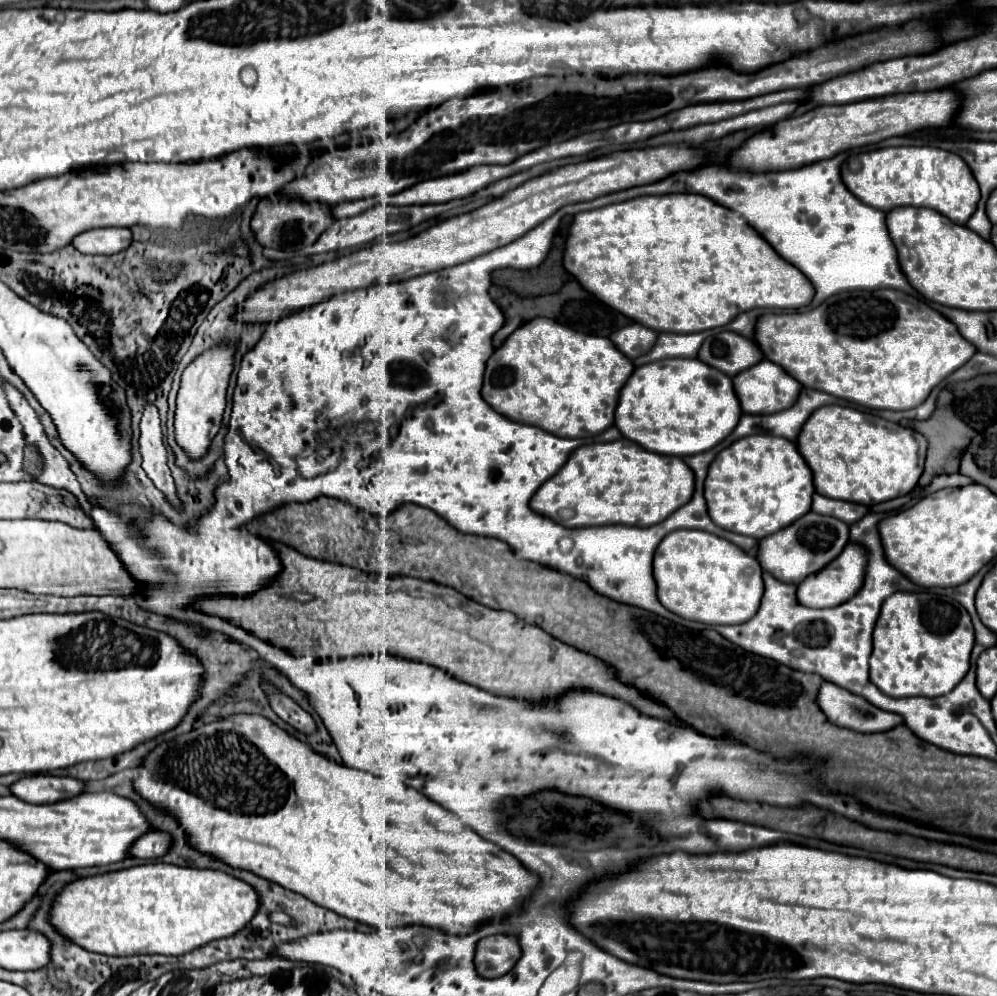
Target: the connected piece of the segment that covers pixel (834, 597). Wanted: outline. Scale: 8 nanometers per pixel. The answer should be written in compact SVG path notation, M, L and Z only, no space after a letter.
M849 542L845 546L845 552L841 552L841 556L837 560L833 560L833 564L827 564L821 572L807 576L797 586L799 604L805 604L809 608L829 608L829 606L843 604L845 600L849 600L849 596L857 594L857 588L861 588L861 576L865 576L865 564L867 564L865 548Z

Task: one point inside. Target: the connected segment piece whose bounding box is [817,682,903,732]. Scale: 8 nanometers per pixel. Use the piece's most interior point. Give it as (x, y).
(845, 709)

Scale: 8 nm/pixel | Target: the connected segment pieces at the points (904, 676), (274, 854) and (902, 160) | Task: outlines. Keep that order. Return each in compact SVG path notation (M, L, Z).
M897 592L883 602L873 632L871 682L893 698L943 696L969 670L973 642L971 618L959 602L931 592Z
M233 714L223 720L205 724L201 728L201 736L199 736L199 730L193 730L189 734L179 734L169 742L157 744L145 756L143 764L139 766L139 772L133 778L133 788L151 806L173 816L177 820L177 824L183 828L183 832L187 834L189 846L195 848L199 854L215 856L221 862L225 860L227 866L237 868L237 870L249 870L255 876L271 880L291 892L297 892L297 894L309 898L317 906L329 908L345 918L369 924L373 928L379 928L381 924L391 926L391 928L409 926L409 924L423 924L423 926L441 928L449 934L463 936L463 934L473 932L473 928L485 920L507 916L507 914L521 910L523 902L533 894L535 884L539 882L539 878L533 872L525 870L521 866L521 862L517 862L515 856L497 848L493 842L487 842L477 834L471 834L463 840L461 822L457 822L455 818L449 818L449 812L445 808L441 808L439 804L433 804L433 800L429 800L427 796L421 796L421 792L417 792L415 788L411 788L403 782L389 782L385 778L365 774L365 772L349 768L345 764L337 764L337 762L317 754L309 744L297 740L295 736L287 734L277 724L273 724L271 720L267 720L265 716L259 716L259 714Z
M899 146L851 154L841 164L841 178L847 190L863 204L885 212L895 206L925 206L937 210L955 224L965 224L979 202L979 188L967 164L957 154L933 146Z

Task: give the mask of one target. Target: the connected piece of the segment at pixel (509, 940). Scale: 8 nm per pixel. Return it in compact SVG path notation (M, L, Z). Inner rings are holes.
M489 936L479 940L479 956L475 954L475 968L481 976L499 978L507 974L521 958L521 946L515 936ZM479 958L479 966L477 966Z

